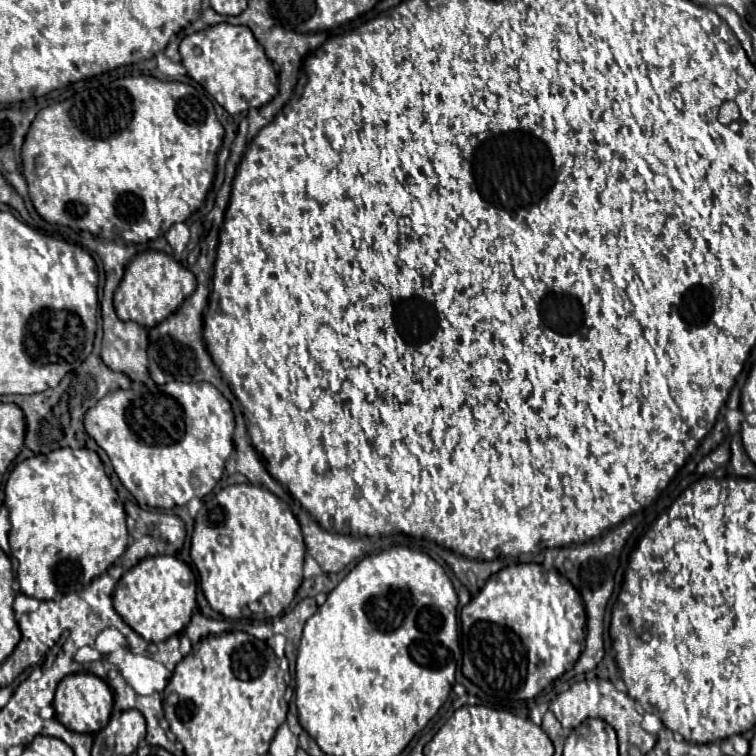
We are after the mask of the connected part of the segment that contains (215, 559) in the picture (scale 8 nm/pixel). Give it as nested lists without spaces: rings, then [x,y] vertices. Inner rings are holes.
[[[250,483],[224,487],[214,497],[206,499],[194,519],[190,557],[200,575],[200,587],[210,607],[230,619],[270,619],[278,617],[294,599],[296,589],[302,583],[306,545],[302,539],[300,525],[288,505],[270,493],[266,487]]]

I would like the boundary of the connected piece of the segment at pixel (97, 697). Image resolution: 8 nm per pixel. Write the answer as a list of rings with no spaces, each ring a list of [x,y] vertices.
[[[74,673],[74,675],[64,677],[58,683],[58,689],[56,689],[56,697],[52,701],[52,707],[56,711],[54,717],[66,729],[76,731],[76,733],[94,735],[100,729],[104,729],[104,725],[110,719],[110,711],[112,711],[112,691],[110,691],[110,687],[100,677],[96,677],[92,673]]]

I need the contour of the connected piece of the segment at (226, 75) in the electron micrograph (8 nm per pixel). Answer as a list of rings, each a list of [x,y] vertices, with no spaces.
[[[218,23],[186,35],[180,43],[180,55],[188,75],[232,115],[244,113],[250,107],[260,109],[278,93],[278,75],[272,61],[266,57],[264,47],[254,39],[248,27]]]

